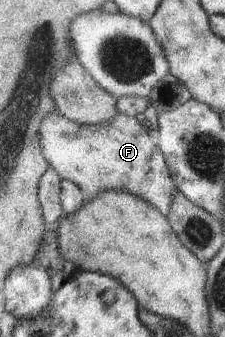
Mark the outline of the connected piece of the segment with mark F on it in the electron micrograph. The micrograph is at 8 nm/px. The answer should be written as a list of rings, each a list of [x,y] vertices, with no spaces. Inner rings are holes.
[[[60,111],[51,112],[43,120],[43,154],[63,180],[75,182],[87,196],[95,198],[107,190],[125,190],[147,200],[151,206],[169,218],[177,184],[170,167],[159,149],[156,137],[147,130],[142,118],[125,114],[97,126],[71,122]]]

